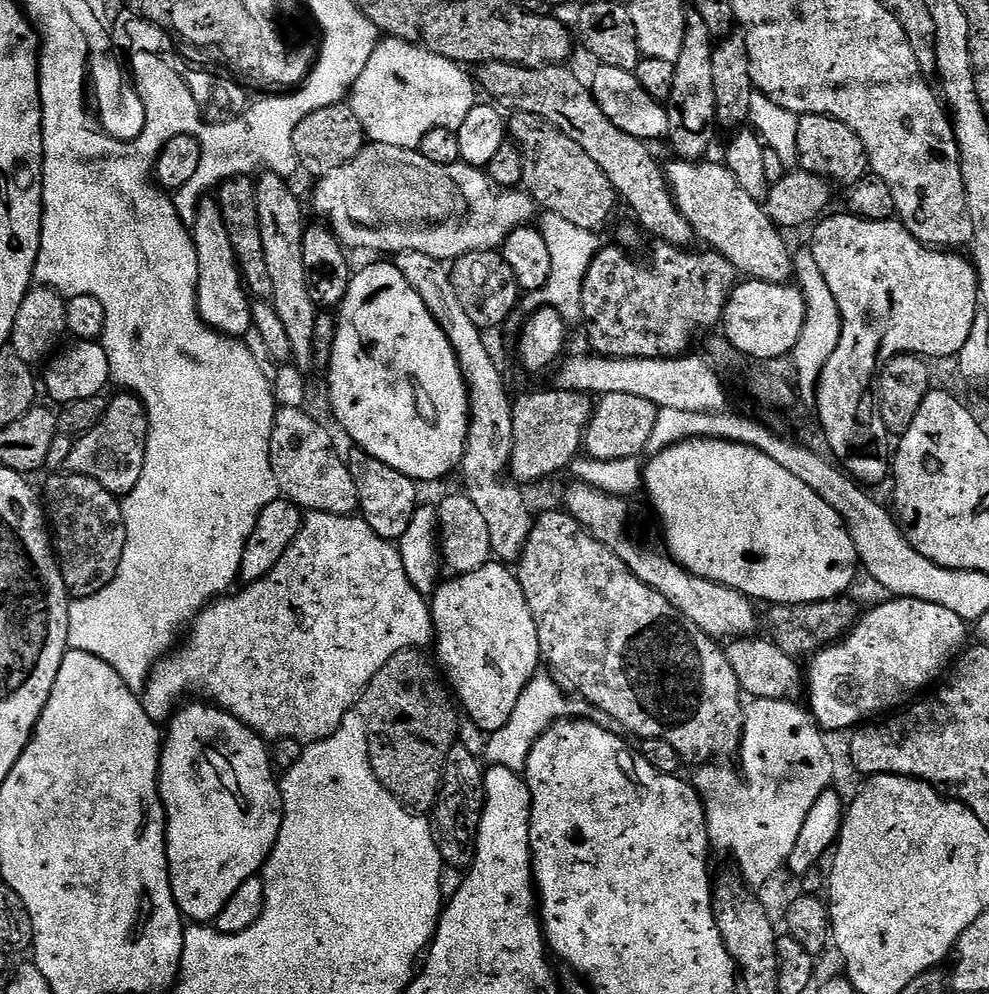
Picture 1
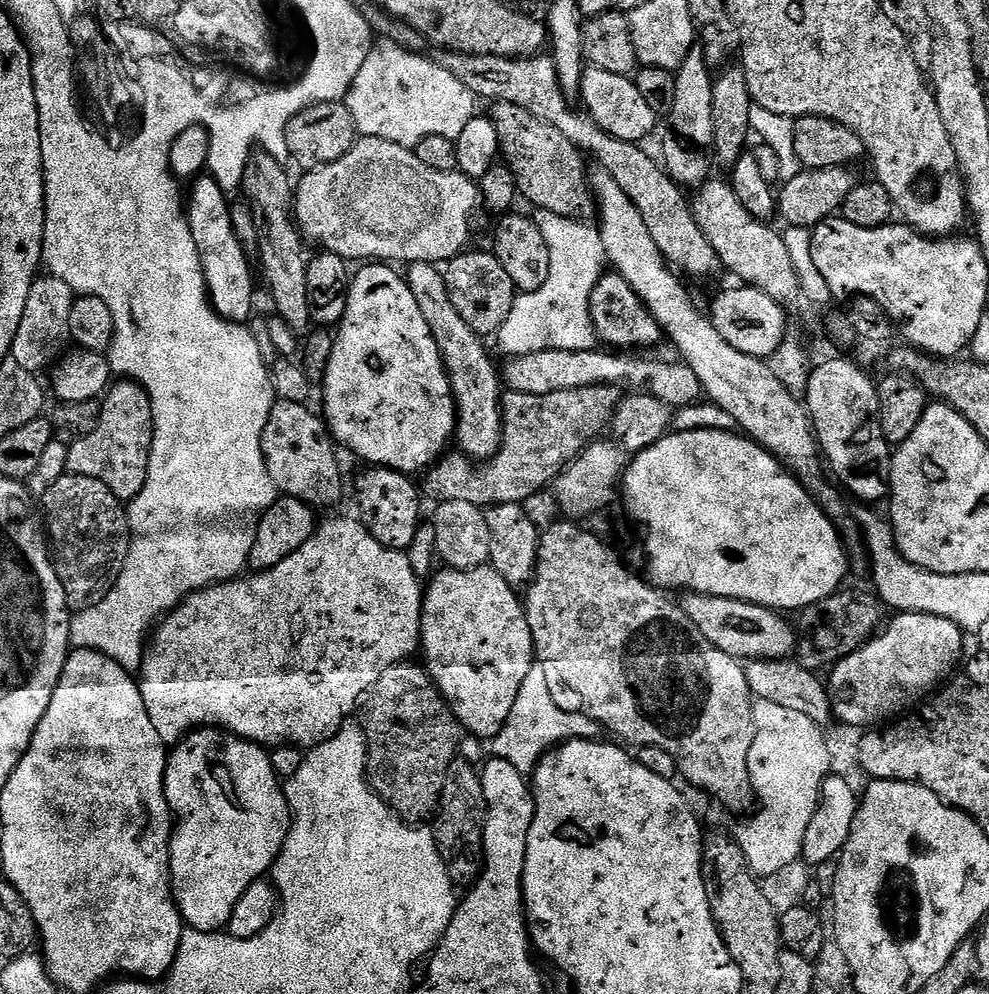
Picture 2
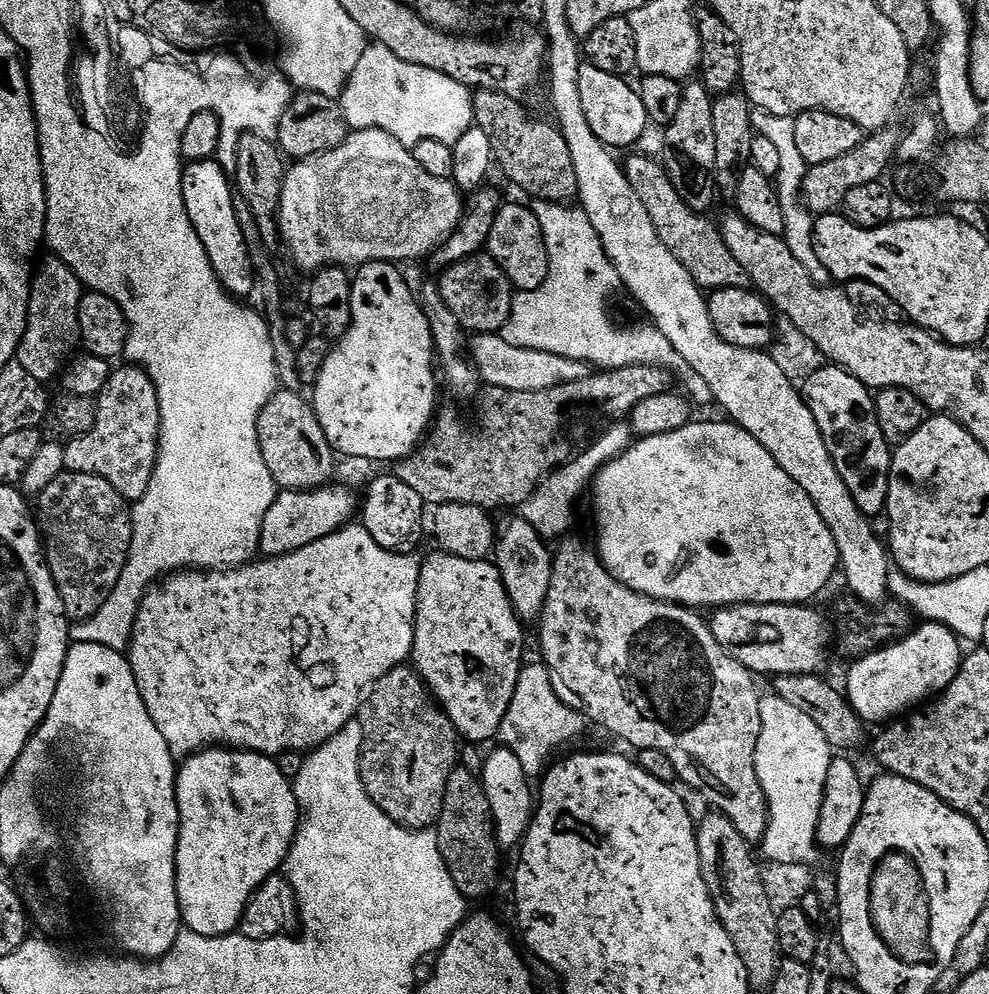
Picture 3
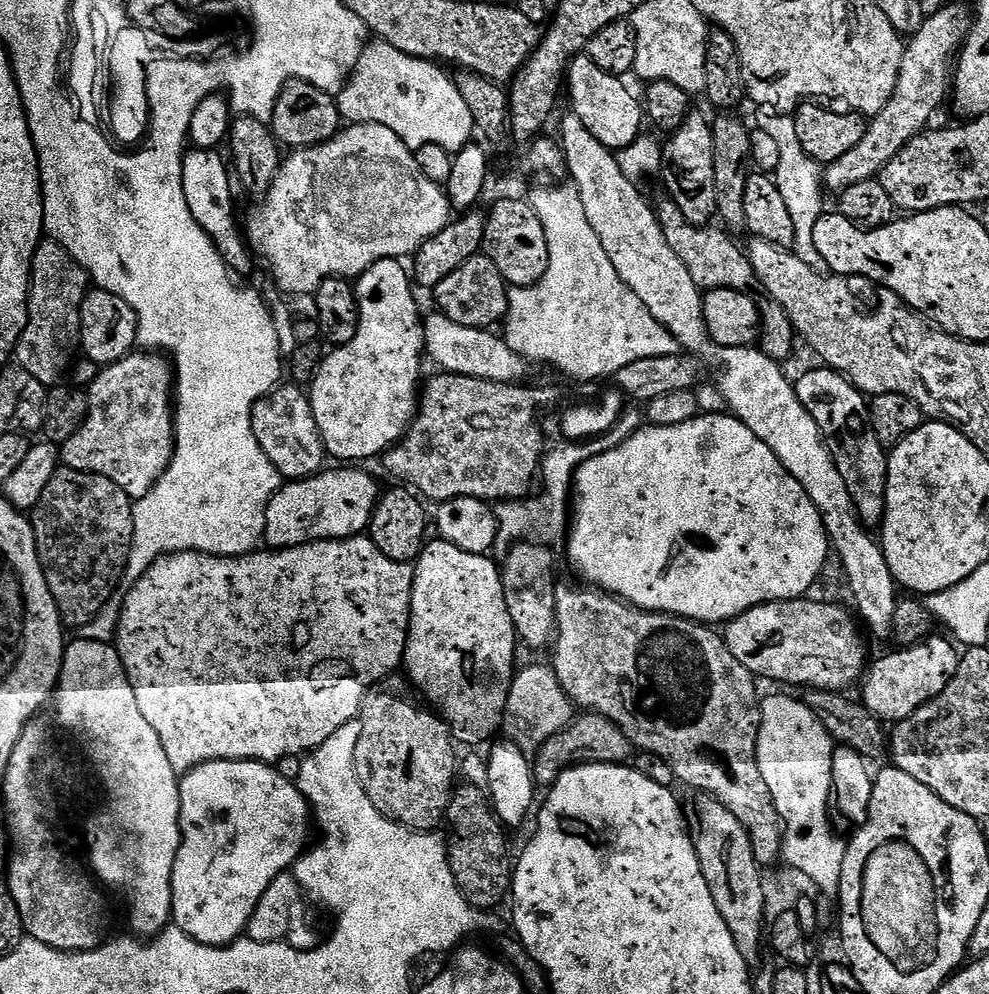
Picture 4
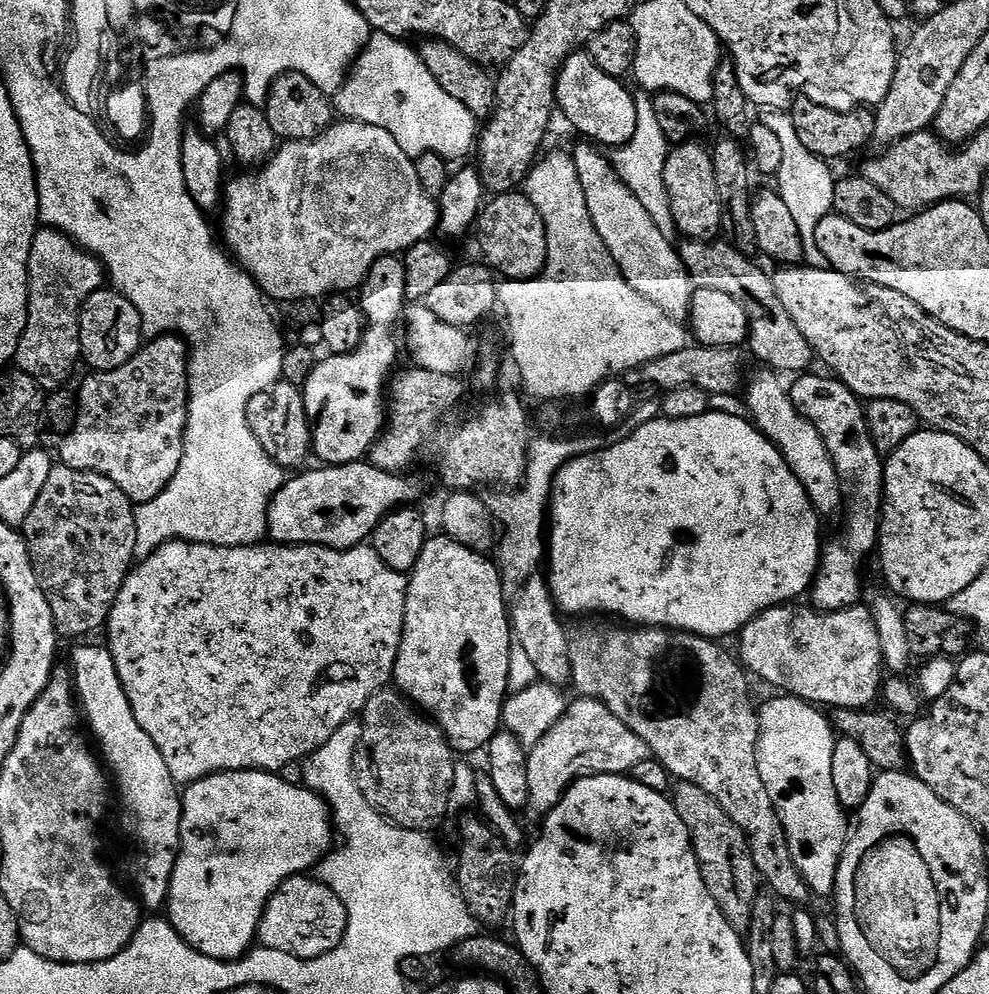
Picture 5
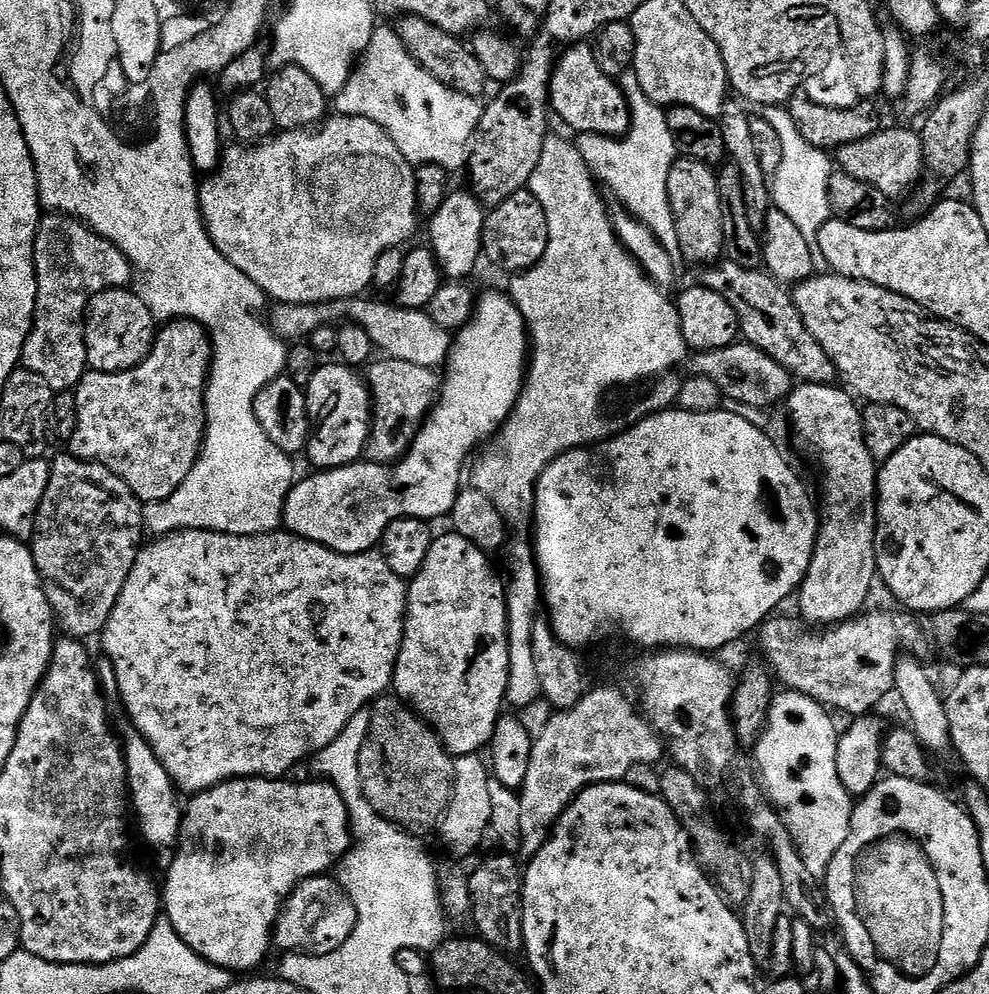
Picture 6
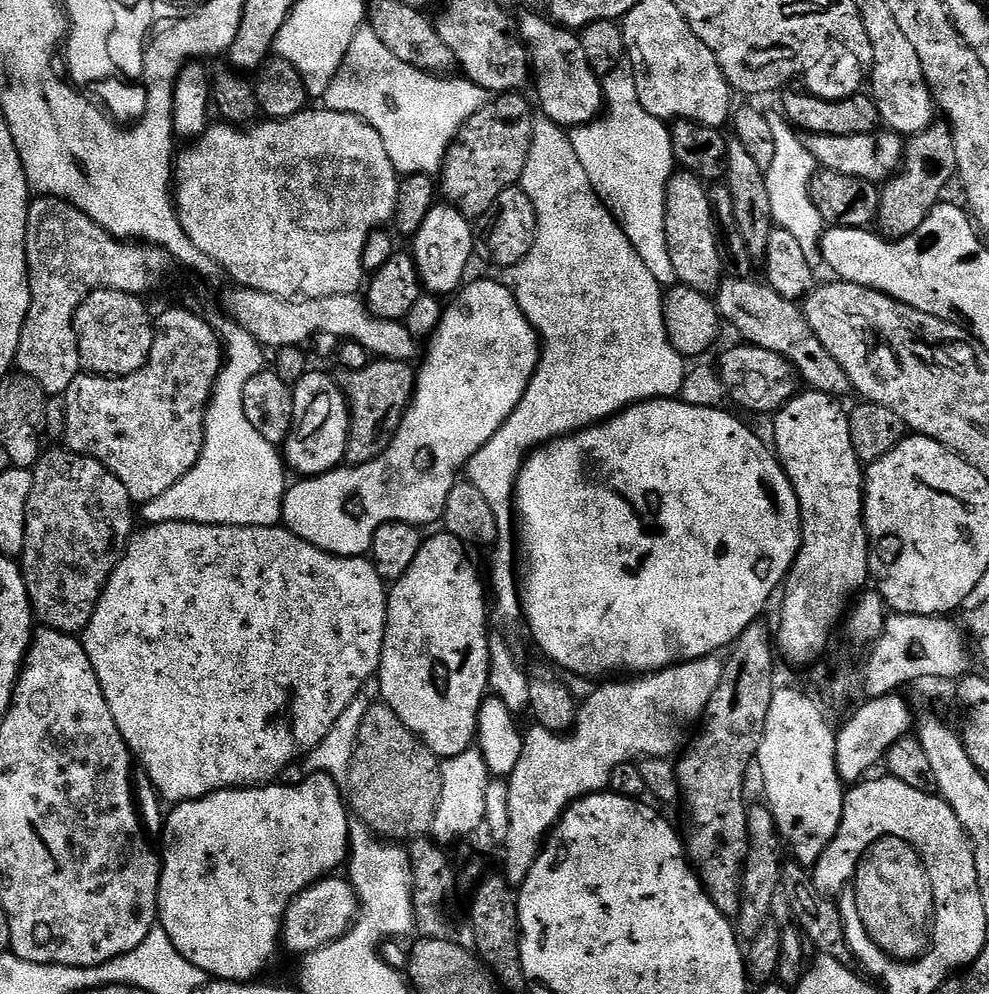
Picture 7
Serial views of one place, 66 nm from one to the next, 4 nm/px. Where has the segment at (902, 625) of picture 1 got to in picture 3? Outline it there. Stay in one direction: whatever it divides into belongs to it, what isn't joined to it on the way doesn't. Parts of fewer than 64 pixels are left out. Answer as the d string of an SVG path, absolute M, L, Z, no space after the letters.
M924 622L896 644L859 657L848 672L846 699L865 725L883 725L923 705L929 698L943 693L960 669L962 641L945 624Z

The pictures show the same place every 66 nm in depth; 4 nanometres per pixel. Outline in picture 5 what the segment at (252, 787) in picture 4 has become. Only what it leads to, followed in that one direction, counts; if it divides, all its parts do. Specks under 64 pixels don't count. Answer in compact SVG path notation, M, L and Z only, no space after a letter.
M216 772L187 785L182 792L180 846L170 878L167 920L194 950L210 958L239 960L253 947L260 930L260 913L276 888L291 876L315 869L332 851L333 820L319 792L286 782L274 772Z

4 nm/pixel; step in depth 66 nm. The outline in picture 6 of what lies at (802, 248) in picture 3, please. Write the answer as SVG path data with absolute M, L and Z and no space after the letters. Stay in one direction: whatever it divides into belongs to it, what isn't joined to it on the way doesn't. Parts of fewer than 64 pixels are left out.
M778 104L767 105L763 109L762 118L766 122L770 122L770 126L774 126L774 130L778 130L778 142L782 142L782 166L778 166L776 175L770 180L772 203L775 208L782 210L782 214L786 214L786 218L793 220L794 226L798 226L798 230L802 230L802 238L806 238L809 242L815 241L818 230L832 216L828 183L834 171L833 161L825 149L818 148L810 142L806 142L806 138L802 138L798 126L794 126L794 118L790 118L787 107Z

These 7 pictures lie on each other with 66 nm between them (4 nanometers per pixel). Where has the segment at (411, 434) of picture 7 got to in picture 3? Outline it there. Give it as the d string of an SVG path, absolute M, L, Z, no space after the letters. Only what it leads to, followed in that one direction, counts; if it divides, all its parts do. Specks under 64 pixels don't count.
M314 488L310 492L284 490L277 495L276 501L266 510L260 535L260 552L265 557L285 556L310 542L318 542L326 534L334 534L340 528L353 523L358 512L358 496L348 488Z

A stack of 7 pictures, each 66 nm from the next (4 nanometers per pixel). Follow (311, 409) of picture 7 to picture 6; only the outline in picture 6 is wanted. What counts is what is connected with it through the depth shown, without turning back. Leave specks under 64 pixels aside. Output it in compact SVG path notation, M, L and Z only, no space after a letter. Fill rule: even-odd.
M343 363L317 367L306 380L306 400L314 409L314 427L306 445L306 457L313 469L327 470L357 463L364 455L371 423L367 385ZM308 383L308 384L307 384ZM313 404L313 405L312 405ZM316 407L316 412L315 408Z

